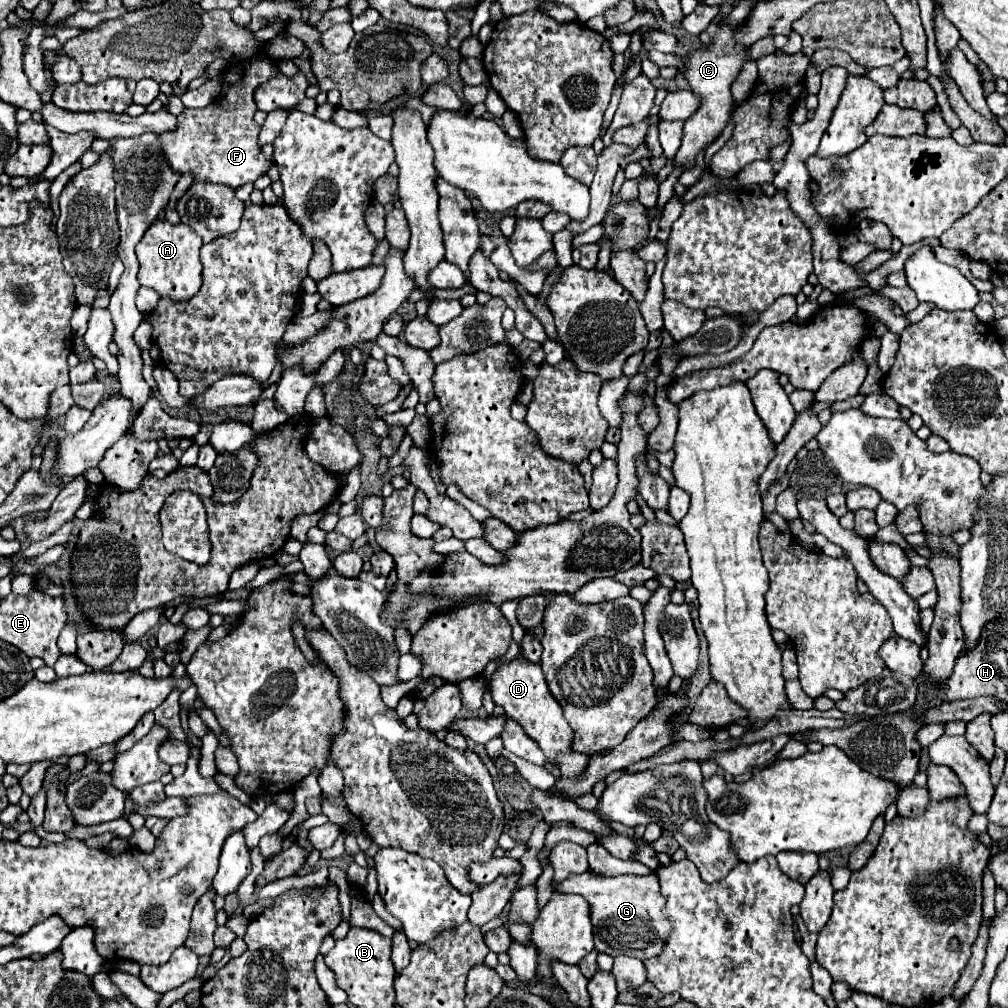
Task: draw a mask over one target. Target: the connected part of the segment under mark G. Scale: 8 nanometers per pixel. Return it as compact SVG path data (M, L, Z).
M583 872L577 876L569 876L565 882L557 884L559 892L575 892L581 894L591 904L593 918L593 936L595 948L599 952L611 956L635 956L641 960L649 960L659 956L667 936L671 934L671 922L663 916L665 896L659 892L659 878L655 872L647 876L595 876L591 872Z

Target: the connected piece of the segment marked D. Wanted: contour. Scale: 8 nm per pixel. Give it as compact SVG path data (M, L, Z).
M515 658L509 666L501 666L491 682L489 682L489 690L493 694L493 702L503 706L505 714L509 718L513 718L529 738L533 738L539 748L545 752L547 760L551 764L557 764L555 756L561 754L571 754L571 742L573 742L573 730L567 724L567 720L563 718L563 710L559 706L559 702L551 696L543 672L537 664L527 664L525 658Z

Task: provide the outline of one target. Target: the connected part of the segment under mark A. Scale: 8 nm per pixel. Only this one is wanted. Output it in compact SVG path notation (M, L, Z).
M155 220L151 228L145 232L143 240L137 244L137 258L139 258L139 284L153 288L159 296L171 298L173 302L187 302L191 300L201 284L201 260L199 260L199 248L201 238L187 228L185 224L169 224L167 220Z

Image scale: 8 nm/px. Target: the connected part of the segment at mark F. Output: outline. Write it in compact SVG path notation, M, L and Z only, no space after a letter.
M255 54L253 58L243 60L243 66L247 70L239 70L239 66L233 66L231 70L227 70L223 74L223 86L221 86L221 94L215 98L215 102L211 102L205 108L185 108L179 116L177 116L177 128L169 130L169 132L161 132L157 134L161 140L161 150L169 162L169 166L179 172L179 174L193 174L193 180L197 182L217 182L217 184L227 184L231 188L239 188L247 182L255 182L261 174L265 174L271 166L271 160L265 160L261 154L261 148L257 144L257 134L259 134L259 124L253 122L253 114L257 110L255 104L255 88L259 88L261 84L265 84L267 80L275 78L279 74L279 62L275 58L271 58L269 54Z

